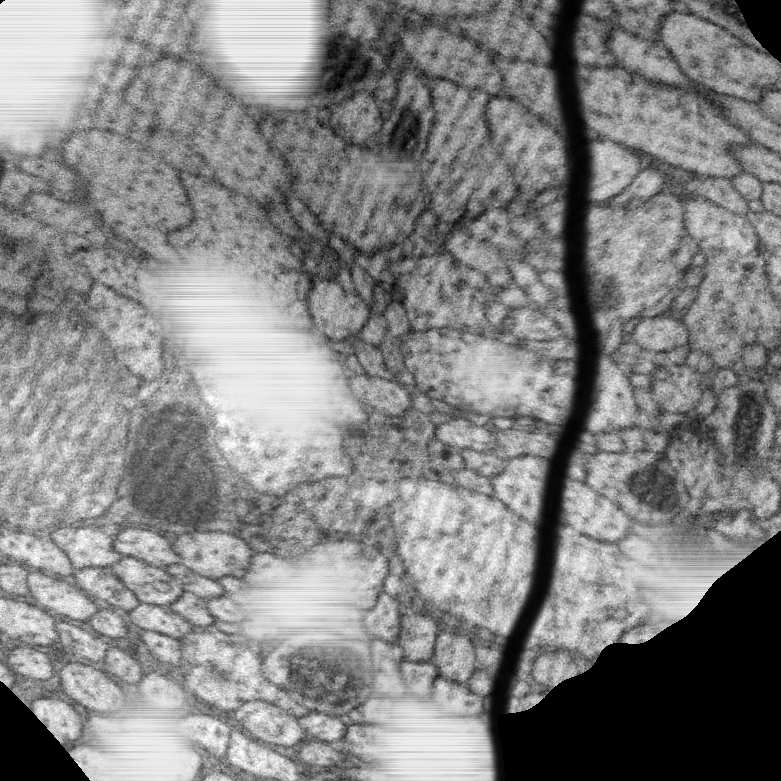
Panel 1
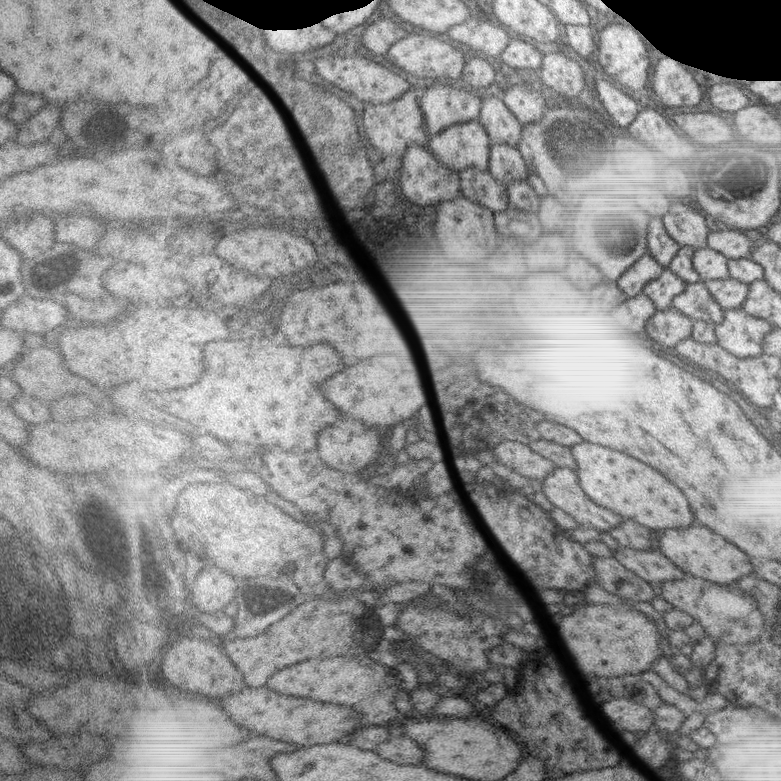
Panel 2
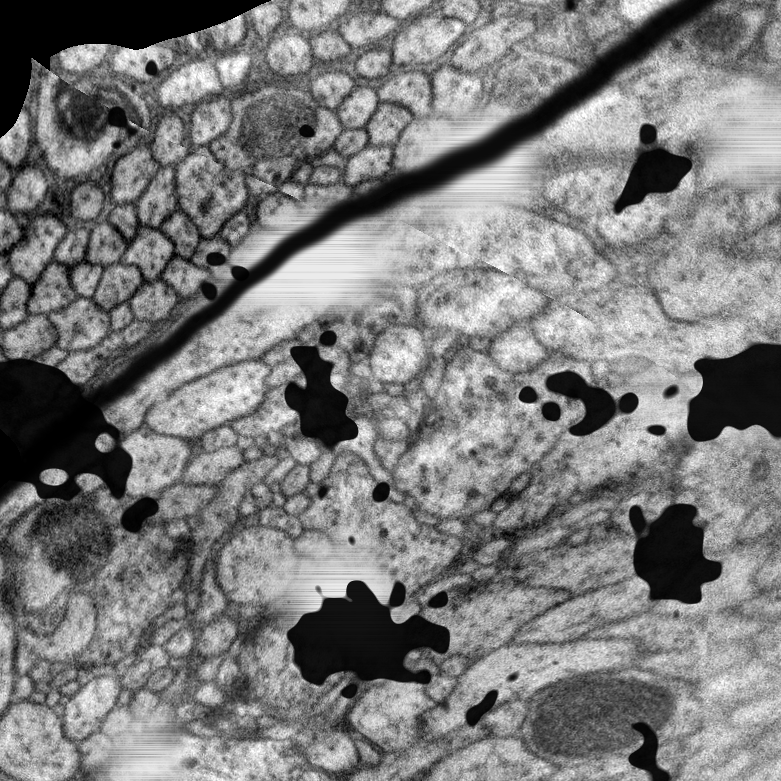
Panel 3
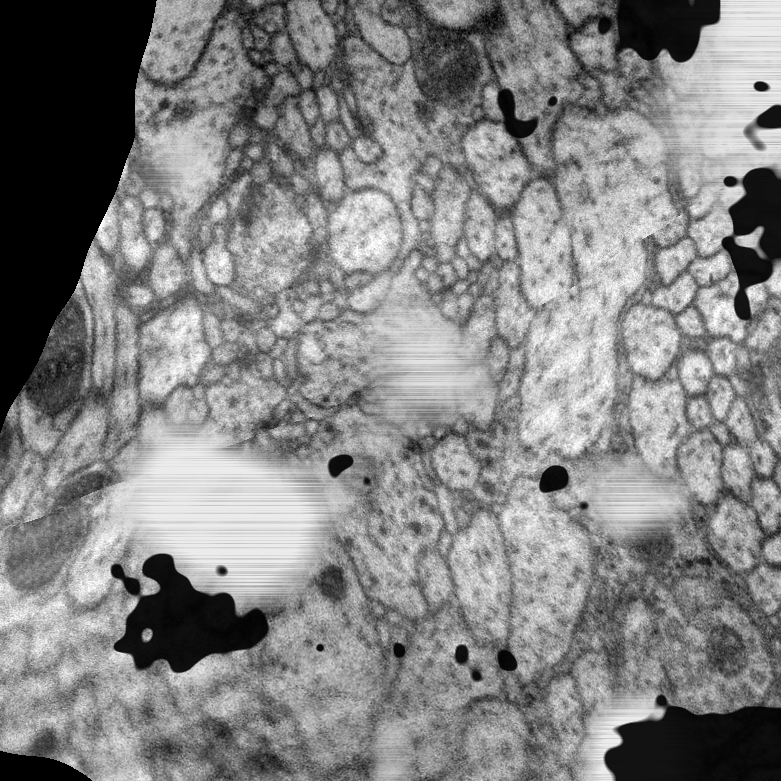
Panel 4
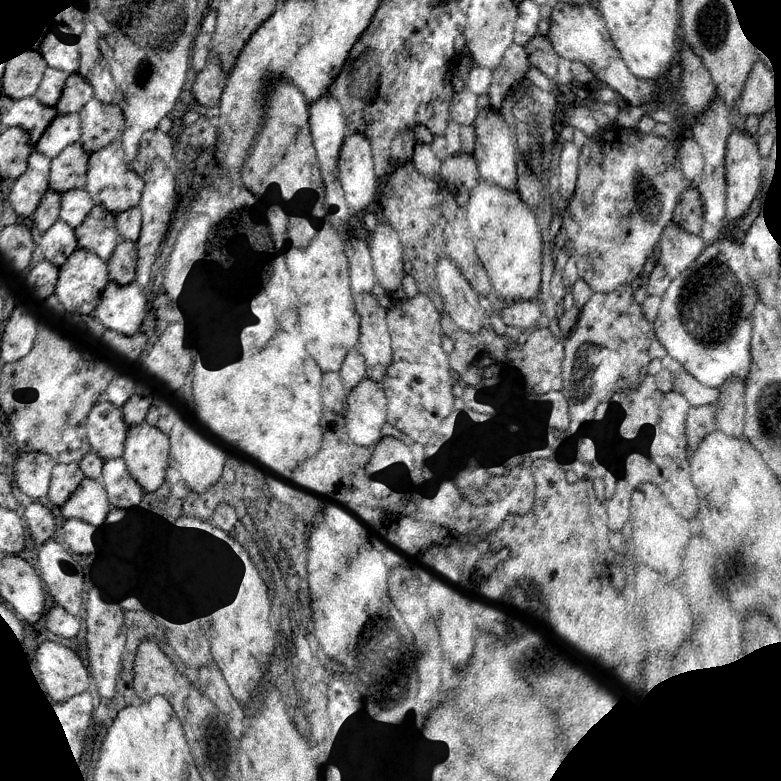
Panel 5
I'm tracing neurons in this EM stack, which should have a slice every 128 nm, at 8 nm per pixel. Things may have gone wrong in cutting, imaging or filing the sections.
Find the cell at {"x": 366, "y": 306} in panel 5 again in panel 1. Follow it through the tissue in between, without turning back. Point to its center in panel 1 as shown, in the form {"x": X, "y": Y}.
{"x": 515, "y": 442}

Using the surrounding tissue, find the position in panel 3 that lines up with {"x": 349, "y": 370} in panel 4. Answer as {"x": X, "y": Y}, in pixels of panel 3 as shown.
{"x": 408, "y": 531}

